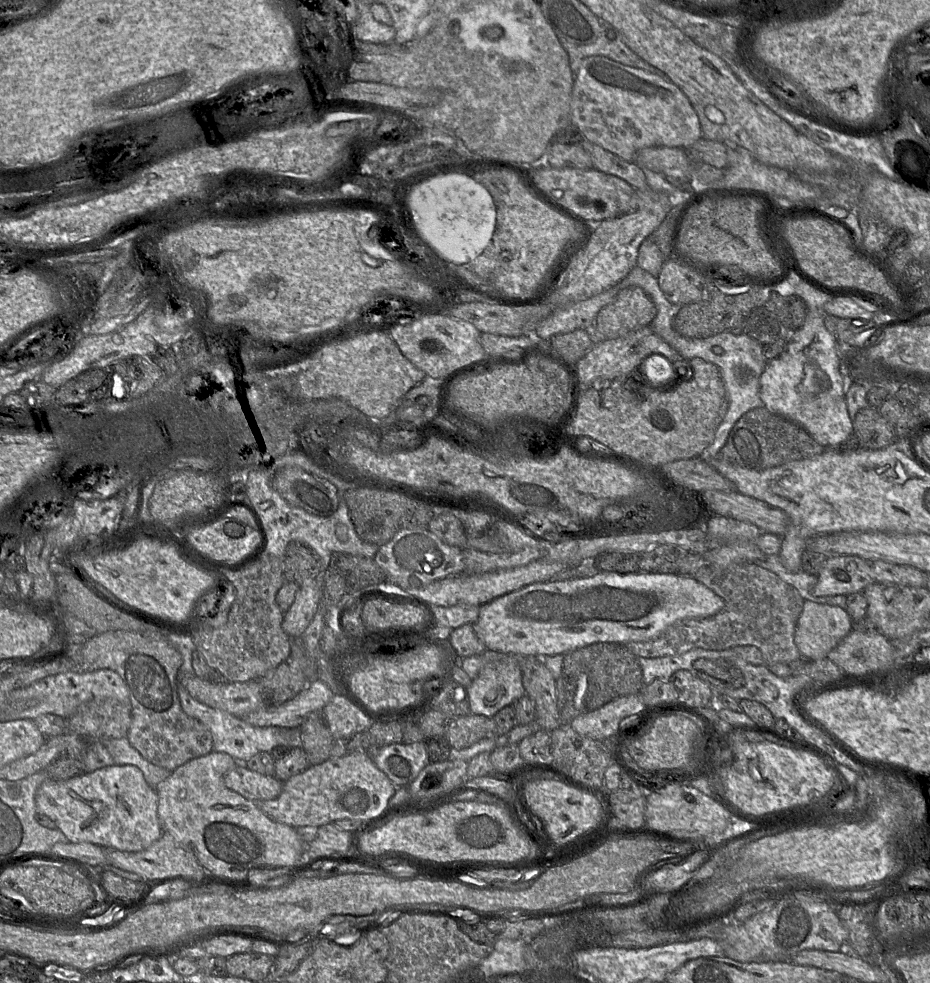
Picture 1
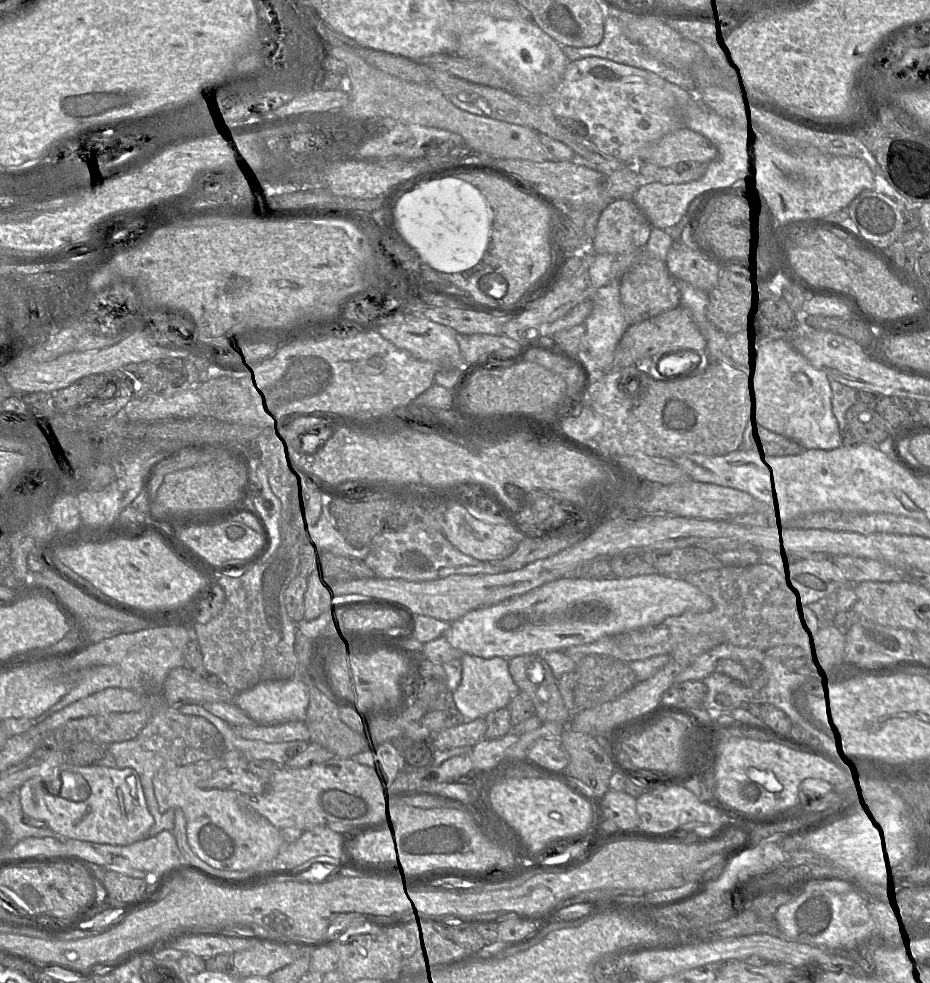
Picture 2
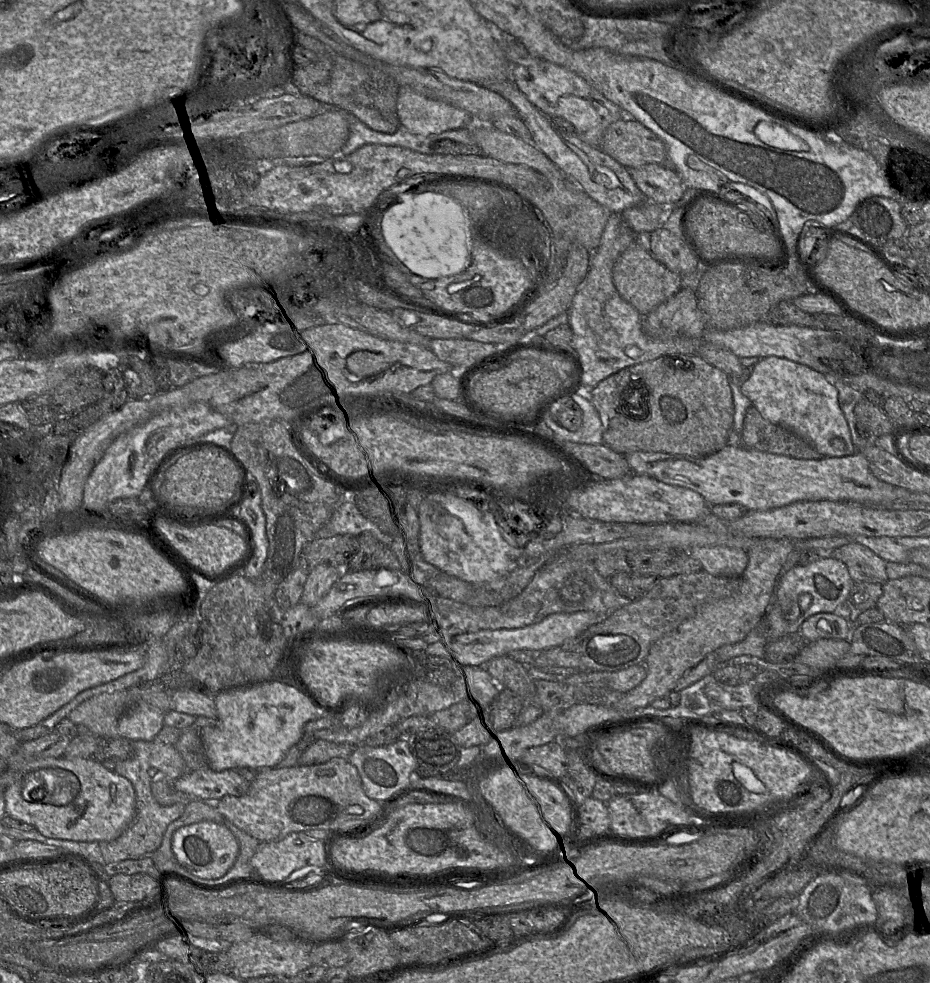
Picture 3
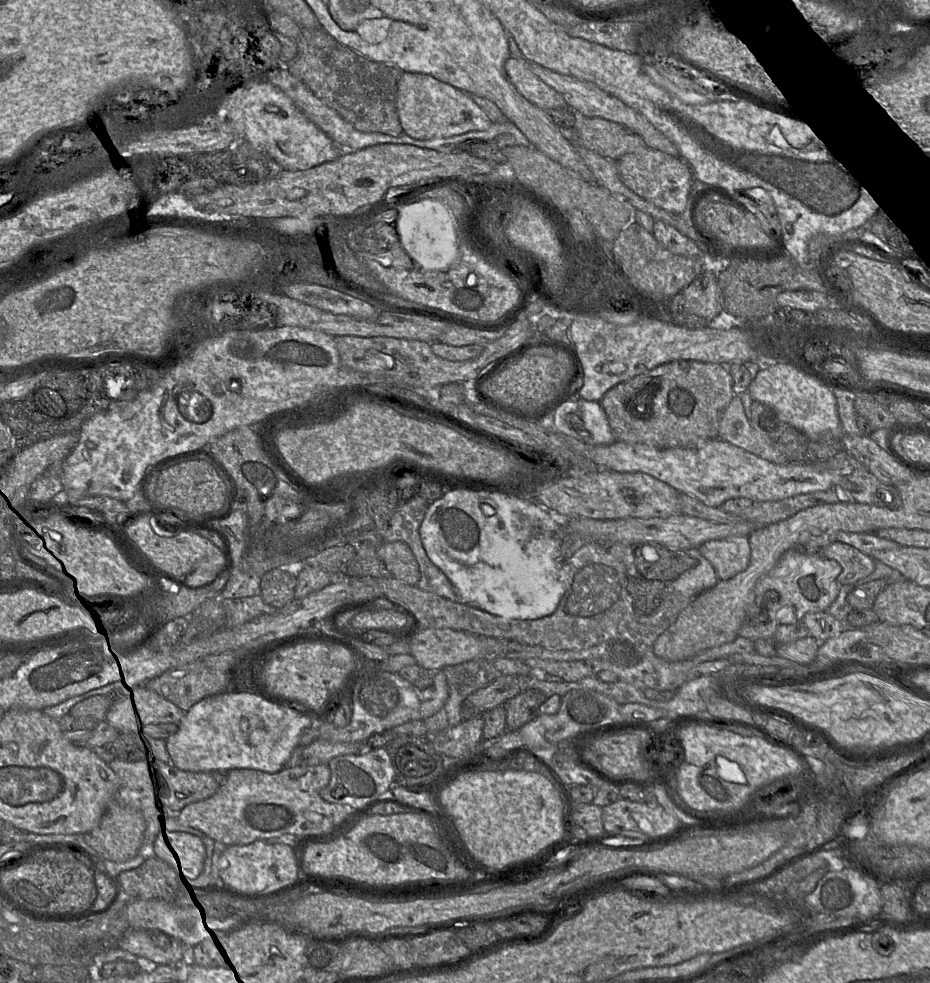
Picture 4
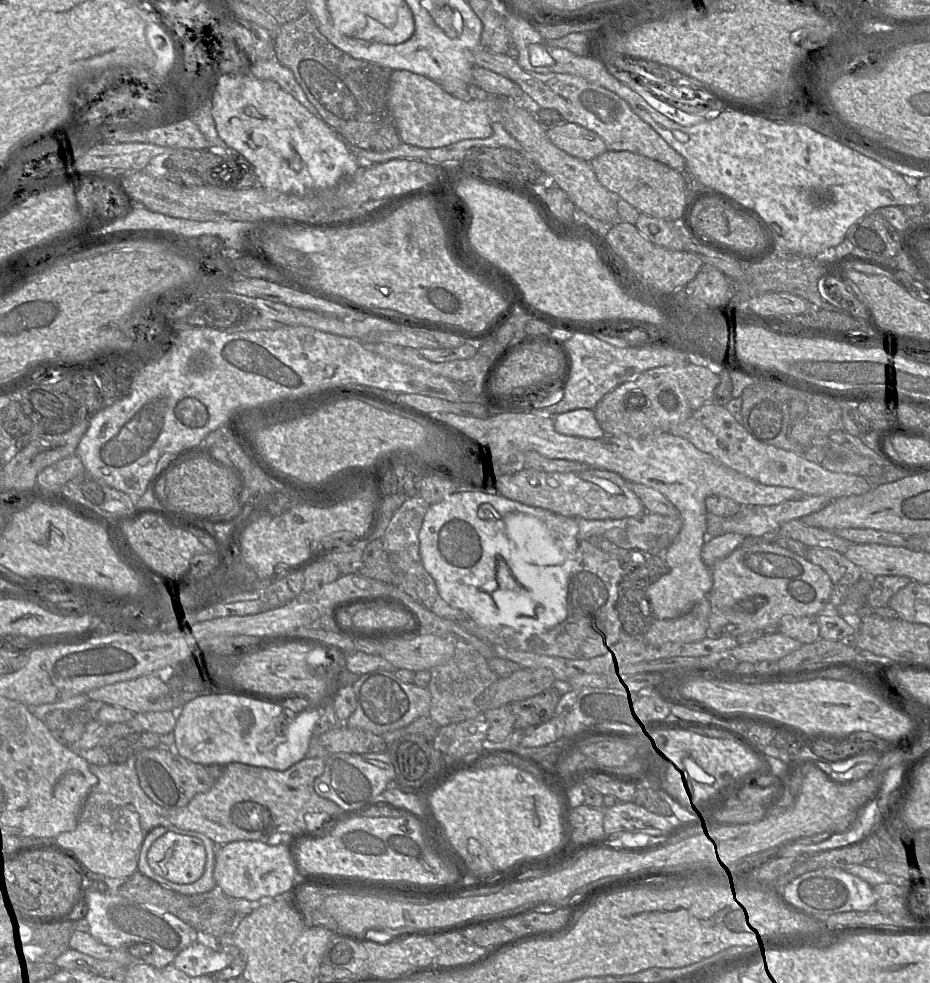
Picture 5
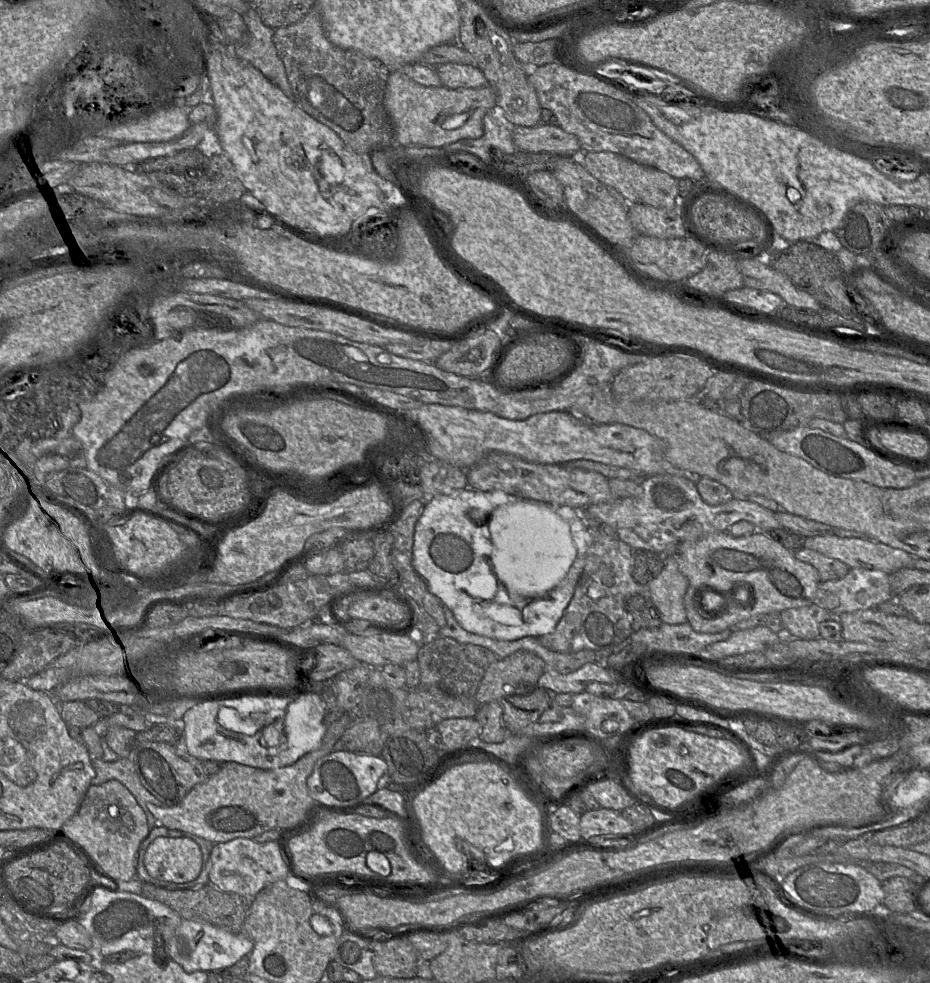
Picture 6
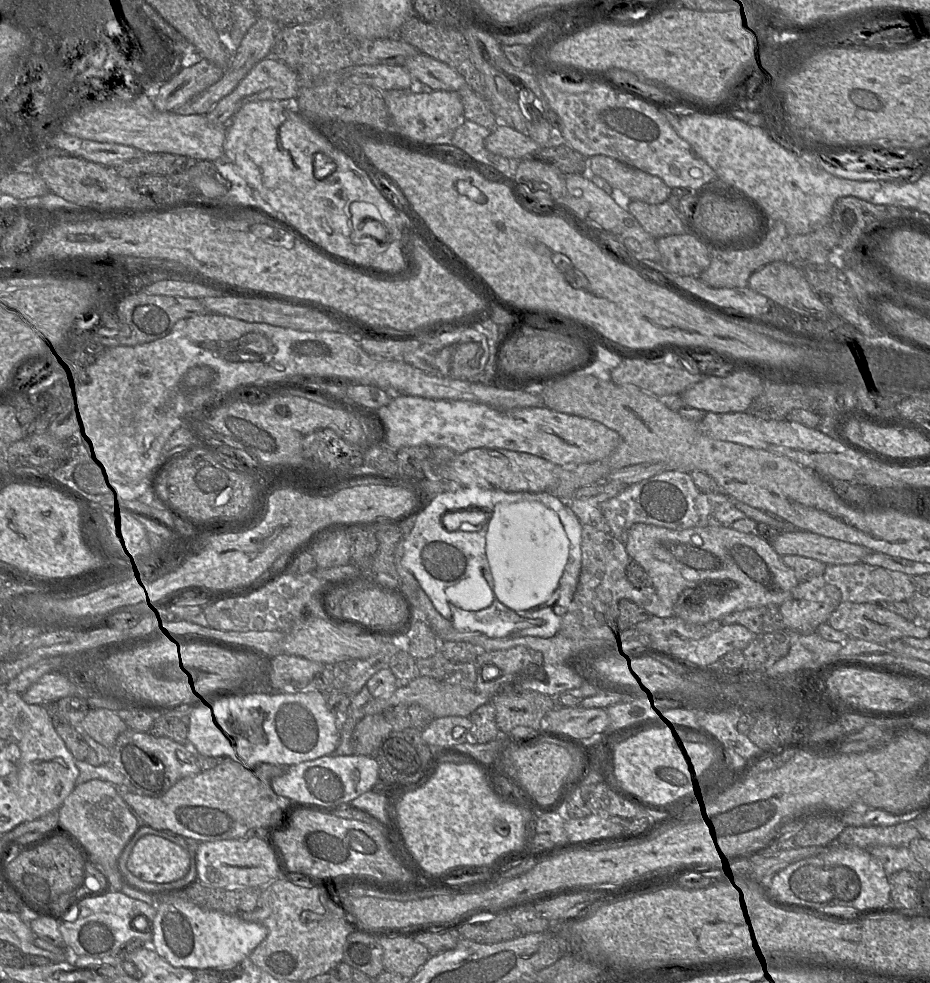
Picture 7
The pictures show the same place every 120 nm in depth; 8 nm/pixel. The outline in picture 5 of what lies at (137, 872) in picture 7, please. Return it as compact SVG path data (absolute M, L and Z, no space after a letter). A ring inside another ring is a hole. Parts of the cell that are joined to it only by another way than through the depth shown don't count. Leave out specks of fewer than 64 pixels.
M169 831L152 844L147 860L159 876L174 883L190 884L204 873L206 850L199 838Z

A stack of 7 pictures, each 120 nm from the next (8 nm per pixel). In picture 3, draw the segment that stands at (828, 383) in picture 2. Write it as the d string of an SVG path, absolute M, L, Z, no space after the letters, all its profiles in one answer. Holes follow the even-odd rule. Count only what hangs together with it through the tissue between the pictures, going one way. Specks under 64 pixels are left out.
M761 358L741 385L742 393L770 422L792 431L823 457L843 457L858 452L838 402L838 390L824 374L786 358Z

